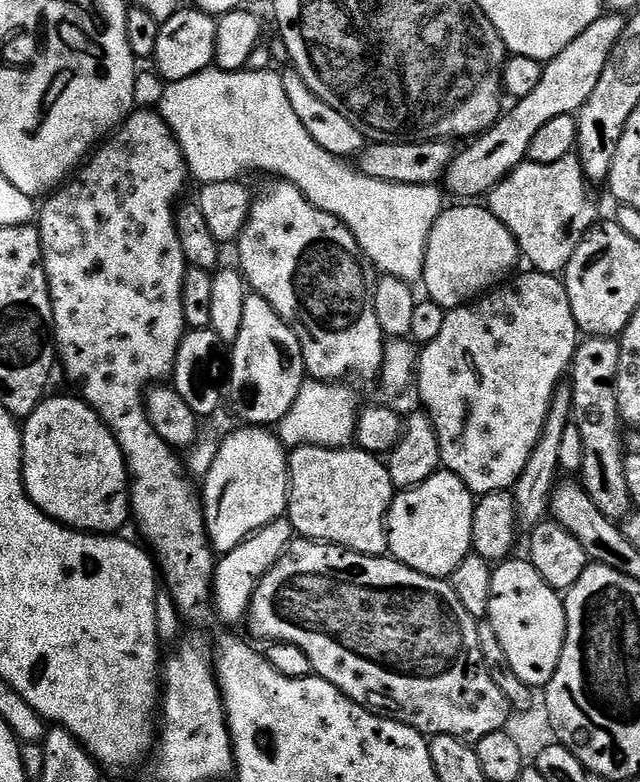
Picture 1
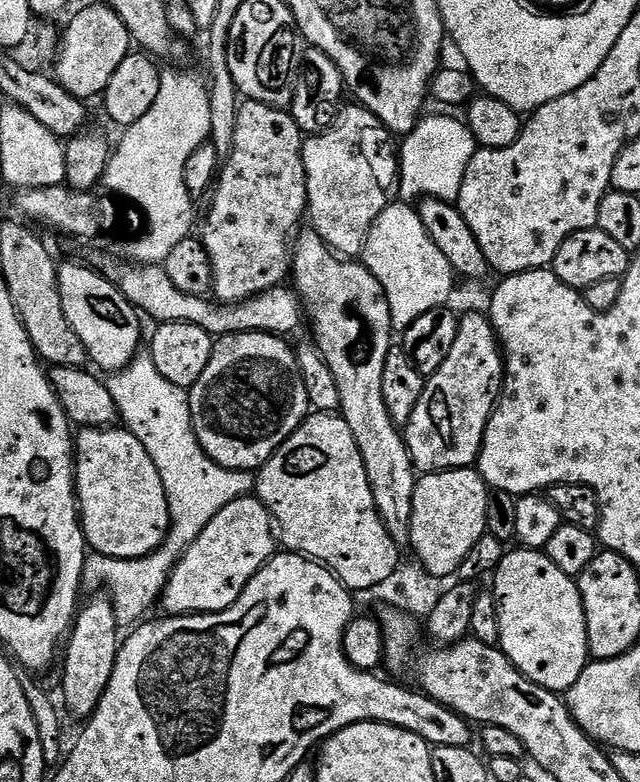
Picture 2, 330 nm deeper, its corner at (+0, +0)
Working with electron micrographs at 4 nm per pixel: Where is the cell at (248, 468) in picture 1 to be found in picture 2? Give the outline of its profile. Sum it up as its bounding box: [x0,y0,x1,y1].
[162,495,277,616]

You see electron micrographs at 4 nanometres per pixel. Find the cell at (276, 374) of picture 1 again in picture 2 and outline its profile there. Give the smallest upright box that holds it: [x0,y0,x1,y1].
[188,332,310,472]

